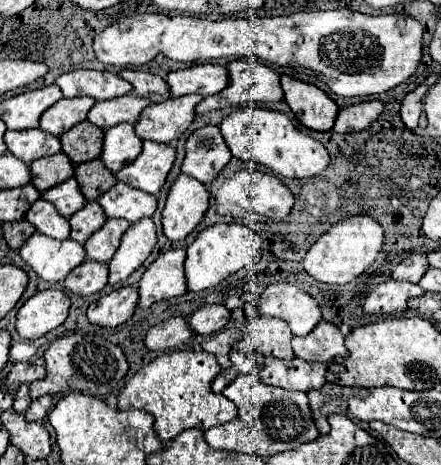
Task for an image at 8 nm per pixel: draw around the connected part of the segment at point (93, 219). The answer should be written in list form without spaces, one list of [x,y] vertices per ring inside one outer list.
[[[87,202],[85,208],[81,208],[71,216],[69,222],[71,222],[71,238],[85,244],[87,238],[107,222],[107,216],[99,206],[99,202]]]

